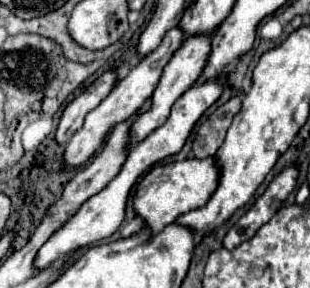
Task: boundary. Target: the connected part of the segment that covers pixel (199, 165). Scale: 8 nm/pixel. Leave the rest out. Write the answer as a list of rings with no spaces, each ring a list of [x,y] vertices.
[[[193,157],[193,159],[173,161],[167,165],[157,165],[137,185],[137,193],[133,199],[135,213],[145,219],[145,225],[155,235],[163,227],[173,223],[179,215],[203,207],[209,201],[209,197],[215,193],[217,185],[219,185],[219,167],[215,157],[205,157],[205,159]]]

